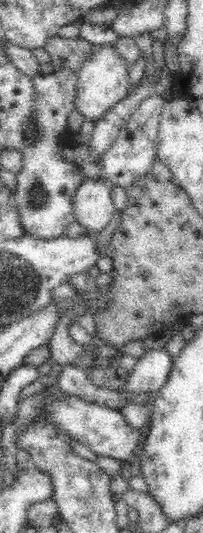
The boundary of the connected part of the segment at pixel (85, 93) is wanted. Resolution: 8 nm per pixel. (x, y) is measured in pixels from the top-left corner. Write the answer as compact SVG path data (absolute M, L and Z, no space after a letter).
M114 43L88 46L89 57L78 72L75 93L75 107L85 119L98 120L111 106L114 106L129 90L129 63L116 49Z

